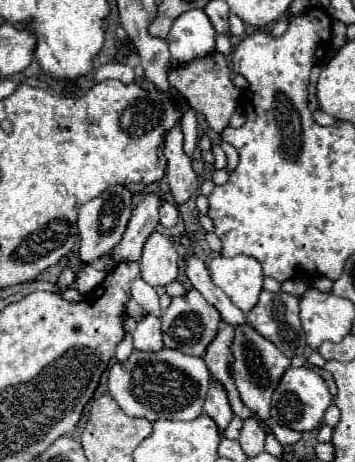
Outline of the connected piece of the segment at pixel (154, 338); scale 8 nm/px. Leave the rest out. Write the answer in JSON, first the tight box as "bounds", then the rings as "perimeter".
{"bounds":[128,299,164,353],"perimeter":[[[134,299],[128,303],[128,315],[136,317],[136,321],[138,321],[136,329],[132,331],[134,349],[150,351],[150,353],[160,351],[164,347],[162,333],[160,333],[160,319],[142,311],[142,307],[138,307],[138,303],[134,303]]]}

